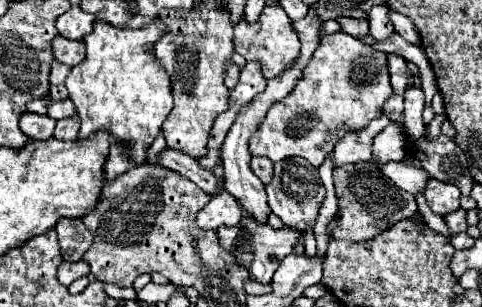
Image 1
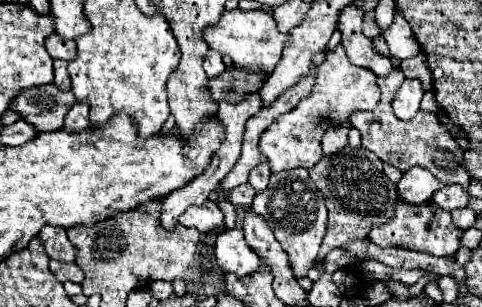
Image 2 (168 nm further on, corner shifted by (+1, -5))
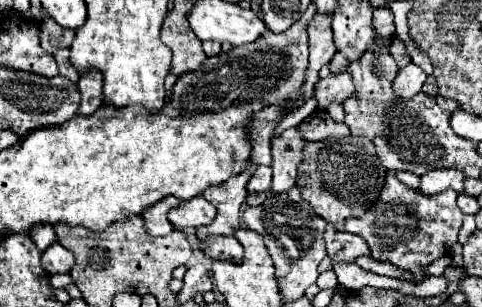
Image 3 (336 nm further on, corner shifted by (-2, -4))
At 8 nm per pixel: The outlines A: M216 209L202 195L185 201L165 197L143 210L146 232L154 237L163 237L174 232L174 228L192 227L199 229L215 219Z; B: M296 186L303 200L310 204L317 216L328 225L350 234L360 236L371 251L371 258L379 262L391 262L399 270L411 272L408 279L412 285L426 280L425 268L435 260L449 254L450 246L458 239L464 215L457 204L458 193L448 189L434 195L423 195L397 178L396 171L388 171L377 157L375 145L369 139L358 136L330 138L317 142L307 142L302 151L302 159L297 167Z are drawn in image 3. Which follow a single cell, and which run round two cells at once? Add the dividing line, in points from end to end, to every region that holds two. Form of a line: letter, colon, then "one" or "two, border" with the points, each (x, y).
A: two, border (180, 201), (166, 215), (168, 221), (174, 227)
B: two, border (388, 171), (377, 198), (360, 215), (347, 217), (343, 224), (344, 230)

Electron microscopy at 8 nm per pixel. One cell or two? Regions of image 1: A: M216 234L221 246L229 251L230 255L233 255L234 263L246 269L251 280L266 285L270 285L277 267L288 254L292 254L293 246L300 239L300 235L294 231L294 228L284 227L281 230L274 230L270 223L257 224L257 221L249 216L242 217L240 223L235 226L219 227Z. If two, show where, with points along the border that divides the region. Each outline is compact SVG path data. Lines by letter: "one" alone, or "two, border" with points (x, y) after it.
A: one

